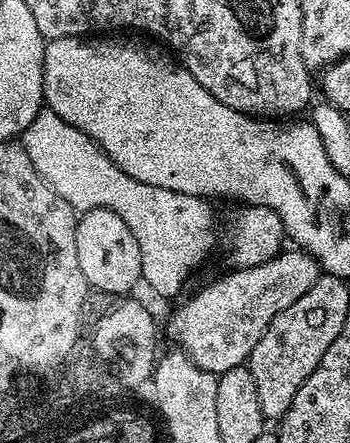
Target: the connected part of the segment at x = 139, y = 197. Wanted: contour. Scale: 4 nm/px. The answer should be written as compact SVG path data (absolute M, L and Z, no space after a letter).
M41 108L38 116L30 120L30 128L26 128L22 135L22 145L26 156L30 156L30 164L70 204L73 210L83 212L93 210L99 206L106 206L109 210L118 212L134 232L134 240L138 240L138 252L142 256L142 278L148 286L160 298L172 298L184 286L184 281L203 264L208 258L208 253L216 246L216 230L212 227L212 210L203 198L186 196L182 192L170 192L166 188L158 188L150 184L142 184L142 180L134 180L126 172L118 168L106 156L106 152L100 148L97 142L93 142L90 136L86 136L74 124L66 124L62 116L58 116L53 110Z

